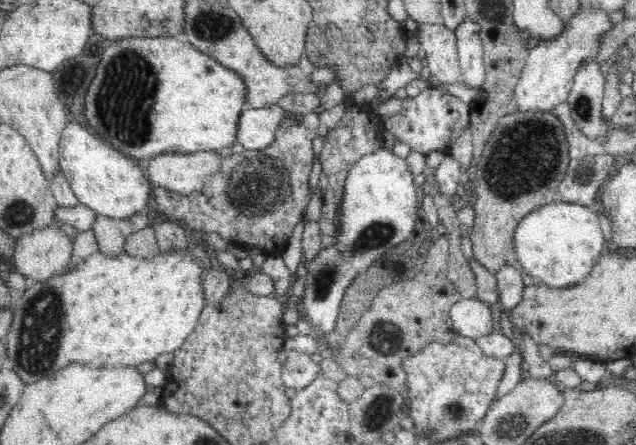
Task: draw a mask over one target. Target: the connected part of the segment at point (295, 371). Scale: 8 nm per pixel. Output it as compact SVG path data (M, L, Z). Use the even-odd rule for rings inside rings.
M294 350L287 352L287 360L282 364L285 387L293 387L297 391L307 387L319 375L319 365L309 355Z

